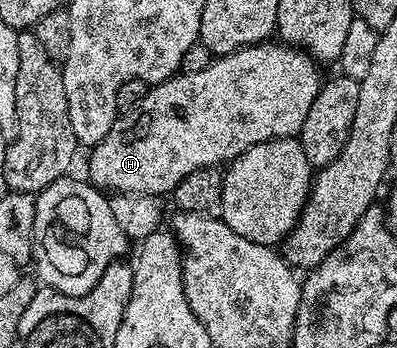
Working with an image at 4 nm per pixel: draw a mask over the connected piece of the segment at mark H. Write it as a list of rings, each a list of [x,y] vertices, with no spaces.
[[[287,43],[272,44],[247,45],[245,49],[239,49],[233,53],[226,53],[209,60],[206,71],[190,71],[189,73],[181,71],[168,81],[162,81],[158,85],[151,86],[143,101],[136,108],[121,112],[110,127],[110,131],[106,131],[104,138],[96,145],[91,146],[89,153],[92,154],[88,157],[87,180],[101,191],[113,189],[113,194],[116,195],[139,195],[141,197],[168,195],[178,187],[178,183],[182,183],[182,179],[186,175],[190,175],[190,171],[198,171],[207,165],[219,166],[220,161],[231,163],[239,153],[244,153],[258,143],[266,143],[273,137],[296,137],[306,119],[306,111],[310,111],[310,103],[314,103],[314,99],[320,90],[322,84],[321,66],[299,47],[293,47]]]

